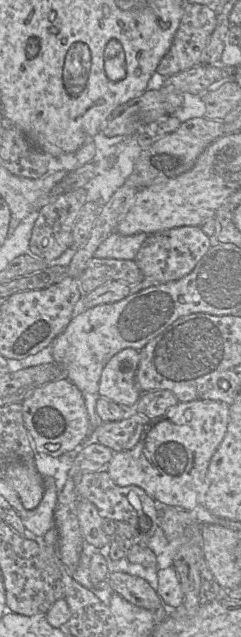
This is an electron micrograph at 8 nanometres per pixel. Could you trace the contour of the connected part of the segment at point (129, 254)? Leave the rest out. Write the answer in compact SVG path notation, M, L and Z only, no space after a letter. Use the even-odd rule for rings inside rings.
M114 232L100 244L93 258L134 260L147 237L146 233L124 236Z

